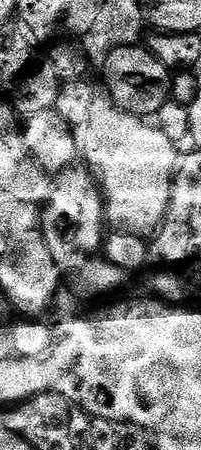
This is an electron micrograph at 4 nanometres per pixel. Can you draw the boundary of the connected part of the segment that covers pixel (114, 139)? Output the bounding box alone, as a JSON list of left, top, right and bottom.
[79,95,179,235]

